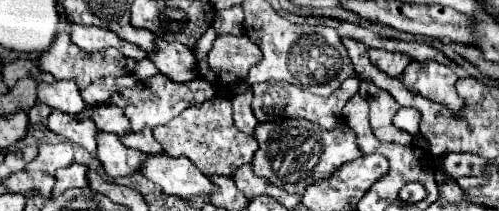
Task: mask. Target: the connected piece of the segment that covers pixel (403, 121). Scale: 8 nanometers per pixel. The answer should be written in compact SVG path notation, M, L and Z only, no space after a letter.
M401 107L394 116L394 125L398 129L410 133L414 145L418 145L418 141L420 141L418 123L420 123L420 115L418 115L418 110L412 107Z

